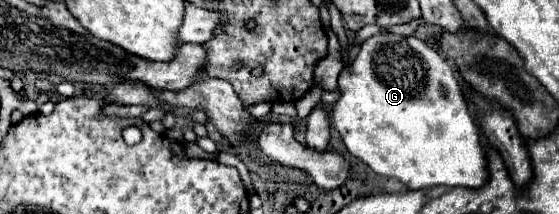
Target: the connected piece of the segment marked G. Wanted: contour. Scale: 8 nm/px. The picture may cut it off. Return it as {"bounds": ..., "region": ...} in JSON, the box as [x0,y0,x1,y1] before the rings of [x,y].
{"bounds":[331,34,487,190],"region":[[[397,34],[371,36],[361,44],[349,70],[341,72],[339,88],[343,94],[331,110],[331,124],[341,134],[347,150],[373,172],[397,178],[411,190],[431,186],[477,188],[487,182],[487,150],[483,146],[481,130],[469,112],[453,68],[449,70],[449,62],[427,42],[415,36],[403,38]]]}

